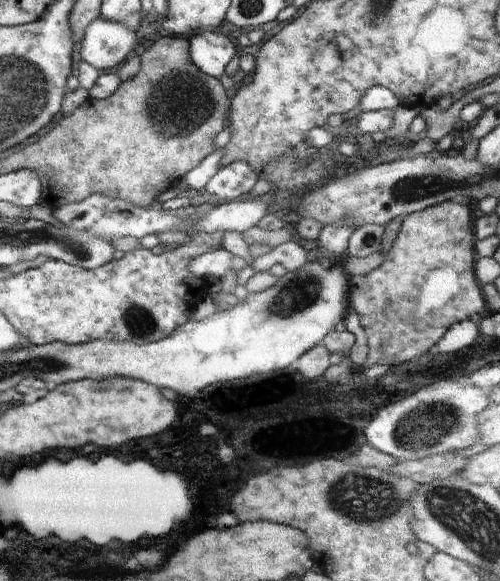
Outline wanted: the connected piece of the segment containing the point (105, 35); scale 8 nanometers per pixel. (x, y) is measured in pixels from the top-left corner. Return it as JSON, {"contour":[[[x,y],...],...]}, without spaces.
{"contour":[[[100,17],[85,32],[79,48],[79,58],[94,69],[109,69],[127,59],[127,53],[137,43],[136,31],[123,23]]]}

